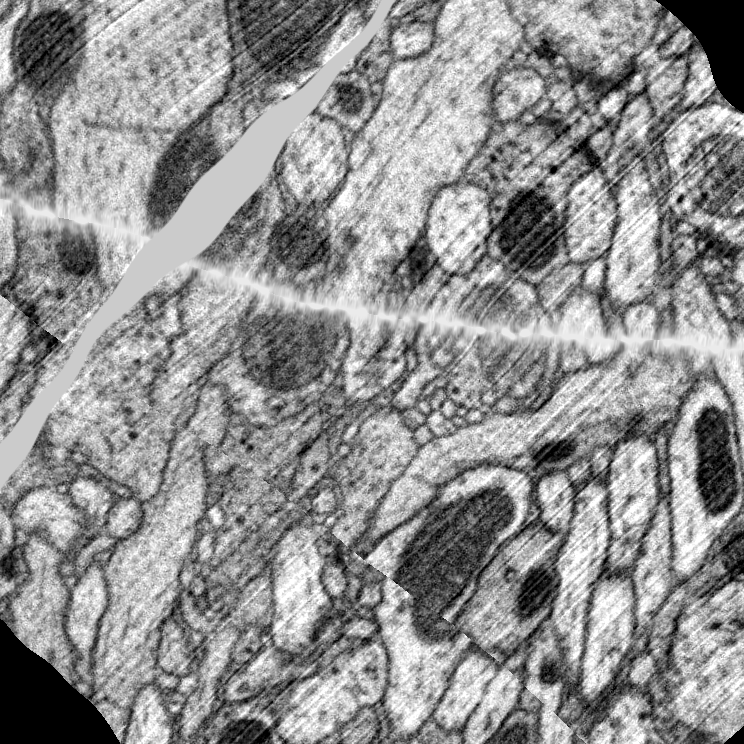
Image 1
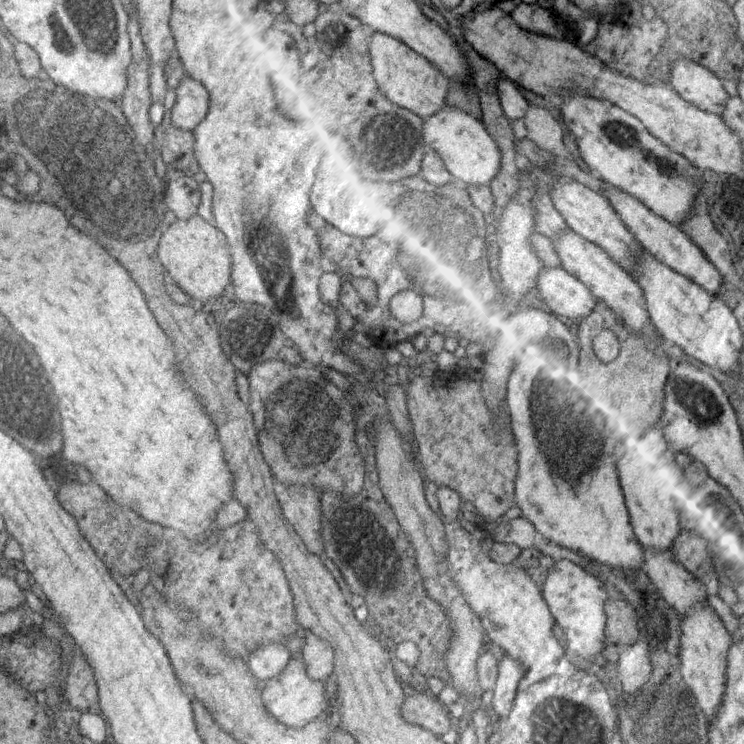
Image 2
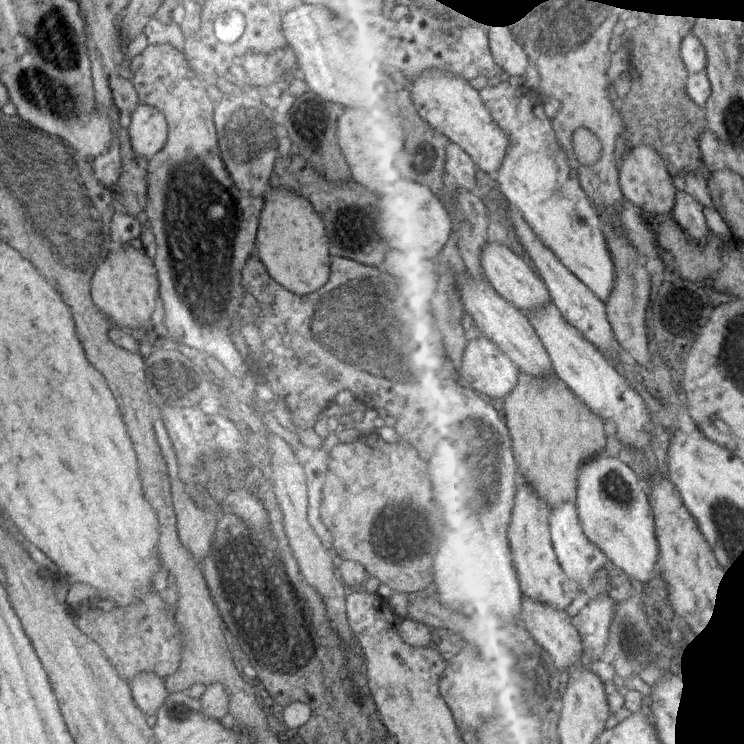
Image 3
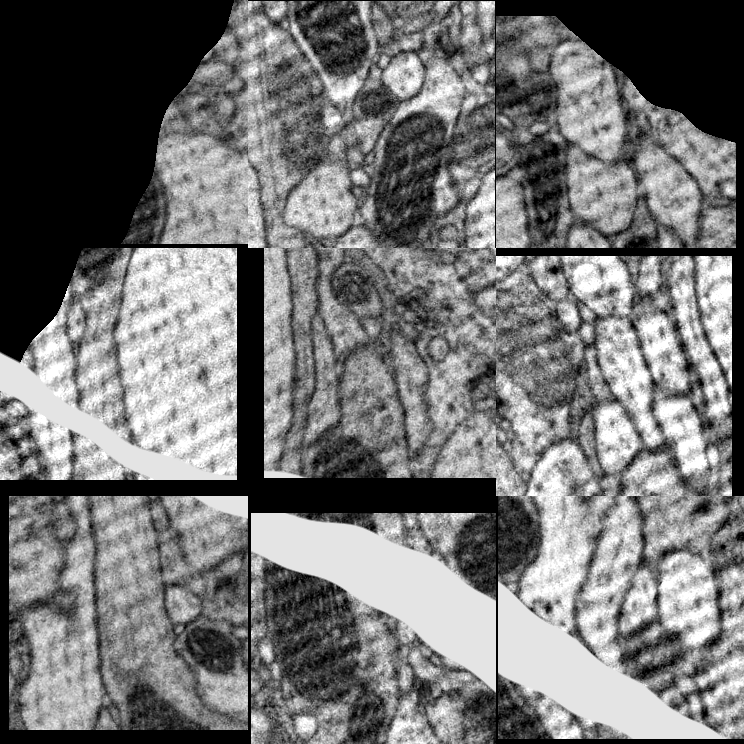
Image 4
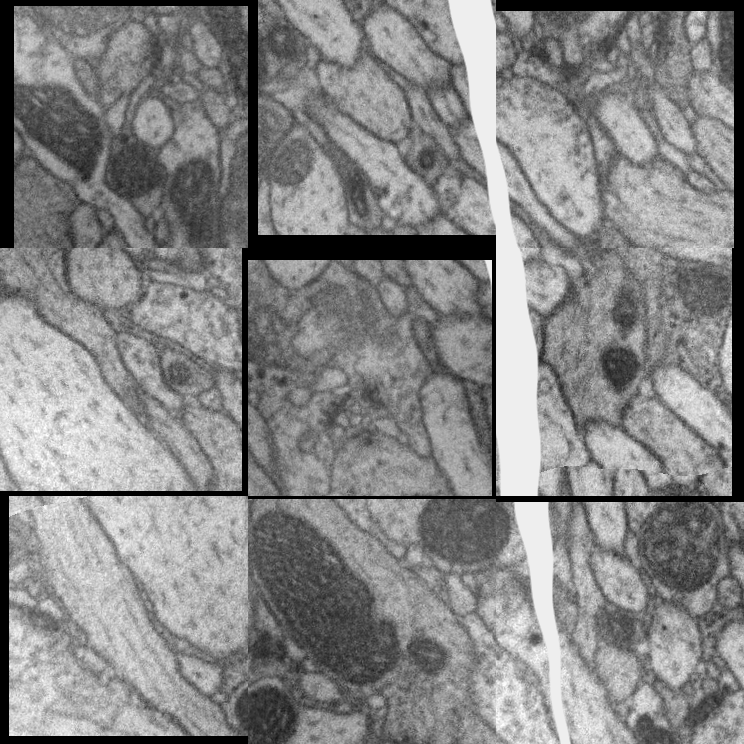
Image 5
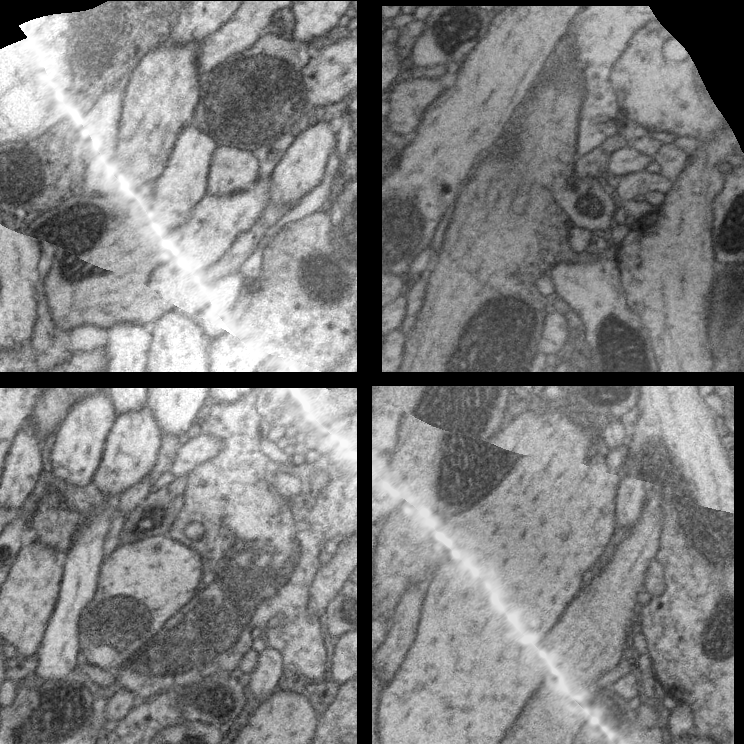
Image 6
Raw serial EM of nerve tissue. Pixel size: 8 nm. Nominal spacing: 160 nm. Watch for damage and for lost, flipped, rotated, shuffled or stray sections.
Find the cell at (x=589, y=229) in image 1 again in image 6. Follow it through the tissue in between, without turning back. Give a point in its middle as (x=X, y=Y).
(x=21, y=612)

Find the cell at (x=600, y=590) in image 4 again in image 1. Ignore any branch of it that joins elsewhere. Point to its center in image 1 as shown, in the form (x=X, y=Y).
(x=475, y=671)

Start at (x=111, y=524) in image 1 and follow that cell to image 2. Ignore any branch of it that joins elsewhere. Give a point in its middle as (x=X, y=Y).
(x=318, y=659)

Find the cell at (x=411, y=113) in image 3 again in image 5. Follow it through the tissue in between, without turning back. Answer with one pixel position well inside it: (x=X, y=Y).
(x=426, y=157)

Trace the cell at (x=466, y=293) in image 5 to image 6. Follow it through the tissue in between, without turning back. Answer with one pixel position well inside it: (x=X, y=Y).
(x=131, y=451)

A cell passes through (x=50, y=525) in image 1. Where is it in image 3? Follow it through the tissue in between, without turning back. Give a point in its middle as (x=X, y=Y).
(x=190, y=742)

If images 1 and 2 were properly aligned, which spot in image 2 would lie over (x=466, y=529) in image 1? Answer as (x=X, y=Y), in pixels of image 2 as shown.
(x=560, y=410)

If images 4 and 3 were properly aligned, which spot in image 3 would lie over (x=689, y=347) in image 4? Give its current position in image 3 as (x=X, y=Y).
(x=518, y=236)

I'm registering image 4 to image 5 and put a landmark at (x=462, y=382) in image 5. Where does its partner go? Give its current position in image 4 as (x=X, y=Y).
(x=587, y=438)

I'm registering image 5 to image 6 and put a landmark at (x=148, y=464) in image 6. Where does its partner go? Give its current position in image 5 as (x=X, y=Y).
(x=400, y=273)

